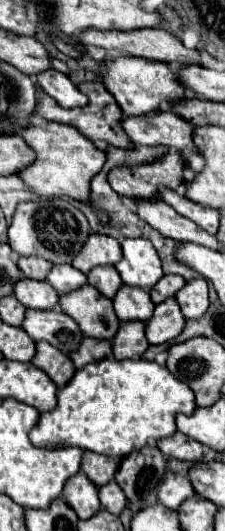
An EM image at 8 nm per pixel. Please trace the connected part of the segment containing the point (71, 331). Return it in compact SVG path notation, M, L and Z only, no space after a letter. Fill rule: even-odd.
M27 309L21 329L25 329L33 341L47 341L63 353L75 351L83 341L79 325L59 309L51 311Z

